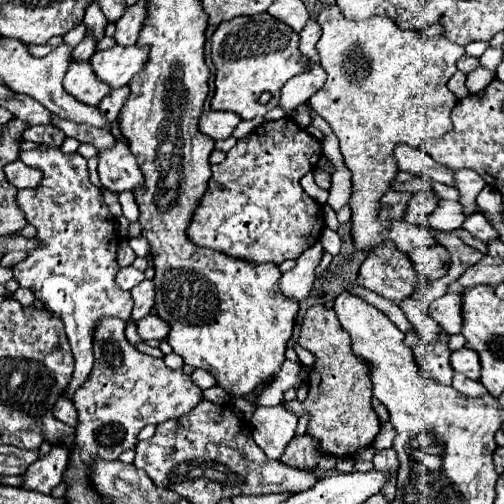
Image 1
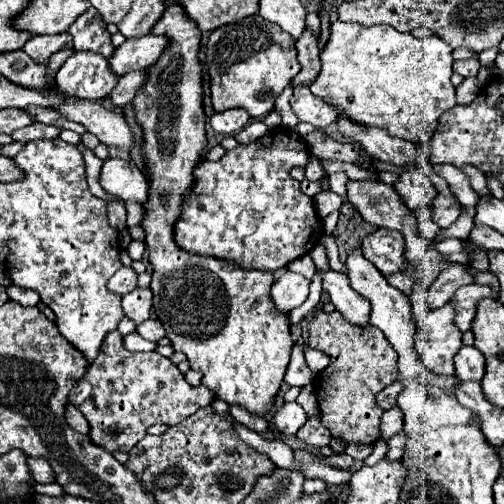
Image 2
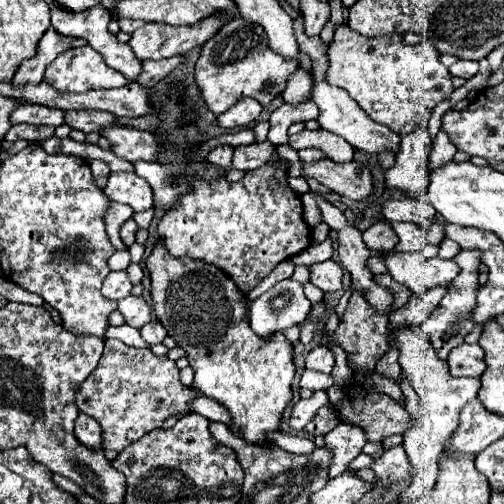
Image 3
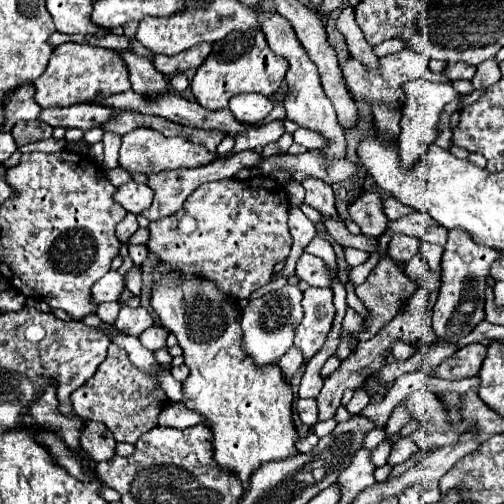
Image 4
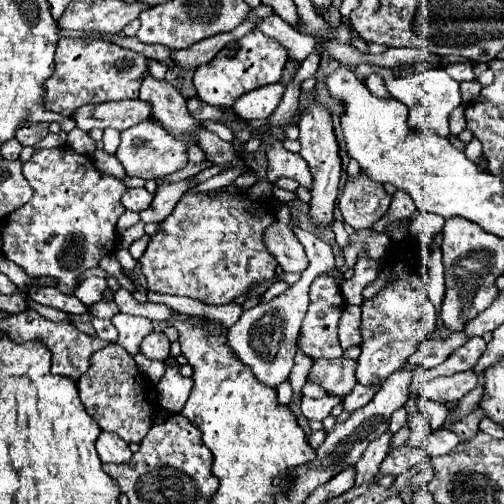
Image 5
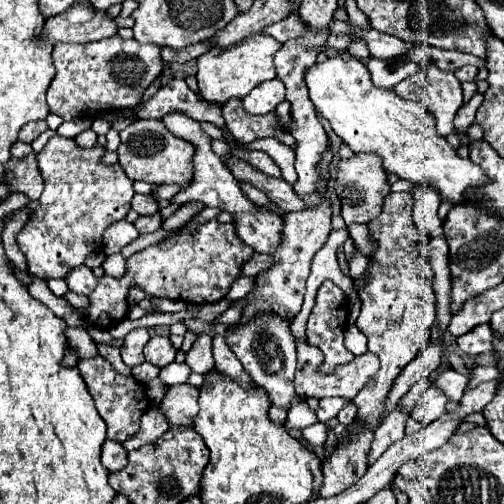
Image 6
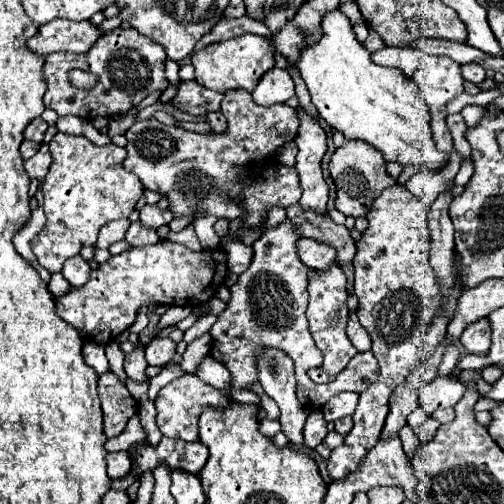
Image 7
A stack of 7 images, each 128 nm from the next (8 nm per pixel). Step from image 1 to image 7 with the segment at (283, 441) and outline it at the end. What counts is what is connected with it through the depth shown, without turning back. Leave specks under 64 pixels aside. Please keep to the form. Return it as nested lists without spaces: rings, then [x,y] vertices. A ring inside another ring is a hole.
[[[340,392],[336,394],[332,400],[328,400],[328,404],[324,404],[322,412],[324,412],[324,418],[328,422],[334,422],[338,418],[344,418],[344,416],[352,416],[354,410],[356,410],[356,404],[358,404],[358,396],[356,392]]]

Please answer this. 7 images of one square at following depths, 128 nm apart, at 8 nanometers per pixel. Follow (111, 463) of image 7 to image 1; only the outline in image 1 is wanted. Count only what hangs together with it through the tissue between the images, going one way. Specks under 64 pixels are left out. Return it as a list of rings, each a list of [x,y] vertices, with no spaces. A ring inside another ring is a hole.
[[[60,396],[60,400],[56,402],[56,406],[54,406],[54,416],[56,416],[60,422],[64,422],[64,424],[70,424],[70,426],[76,426],[76,424],[78,424],[78,412],[76,412],[72,400],[68,400],[68,398],[64,398],[64,396]]]

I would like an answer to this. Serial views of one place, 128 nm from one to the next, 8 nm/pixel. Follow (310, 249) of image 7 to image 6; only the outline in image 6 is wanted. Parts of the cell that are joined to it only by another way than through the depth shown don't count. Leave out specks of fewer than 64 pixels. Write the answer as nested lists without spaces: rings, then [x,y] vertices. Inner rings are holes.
[[[334,230],[330,234],[330,238],[326,240],[326,244],[314,254],[312,258],[312,272],[308,276],[308,282],[306,282],[306,296],[304,296],[304,306],[298,314],[298,320],[292,324],[292,332],[296,338],[304,338],[304,330],[306,330],[306,320],[308,320],[308,314],[312,310],[312,304],[314,304],[314,296],[316,296],[316,290],[320,288],[322,282],[330,280],[334,282],[336,286],[344,288],[344,294],[348,296],[350,302],[358,302],[358,292],[354,292],[354,284],[352,284],[352,278],[344,276],[340,266],[338,266],[338,260],[336,260],[336,250],[346,242],[348,238],[348,230]]]

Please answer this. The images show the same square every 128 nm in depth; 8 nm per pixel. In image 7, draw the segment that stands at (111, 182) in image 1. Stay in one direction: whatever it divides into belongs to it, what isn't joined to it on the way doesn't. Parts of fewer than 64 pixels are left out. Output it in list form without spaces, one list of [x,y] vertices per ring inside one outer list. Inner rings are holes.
[[[156,204],[154,206],[144,206],[140,210],[140,222],[146,226],[146,228],[152,228],[152,230],[158,230],[160,226],[166,226],[172,222],[172,214],[166,212],[166,210],[160,210]]]

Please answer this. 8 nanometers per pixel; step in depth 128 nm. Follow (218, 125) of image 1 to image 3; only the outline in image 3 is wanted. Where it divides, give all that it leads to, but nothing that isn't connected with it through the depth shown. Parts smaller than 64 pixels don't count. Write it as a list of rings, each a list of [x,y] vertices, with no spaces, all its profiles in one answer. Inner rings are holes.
[[[240,98],[232,108],[228,108],[224,114],[218,116],[218,122],[226,130],[238,130],[254,124],[262,112],[262,106],[258,100],[252,98]]]

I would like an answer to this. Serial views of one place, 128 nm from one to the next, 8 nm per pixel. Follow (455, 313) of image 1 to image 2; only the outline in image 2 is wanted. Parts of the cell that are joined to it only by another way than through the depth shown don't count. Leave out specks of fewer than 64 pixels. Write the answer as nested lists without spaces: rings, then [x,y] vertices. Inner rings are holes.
[[[468,284],[468,286],[462,286],[452,300],[456,300],[456,308],[458,308],[458,314],[456,314],[456,326],[466,332],[472,328],[472,322],[474,322],[474,316],[476,316],[476,308],[480,304],[482,298],[494,298],[498,300],[498,292],[492,288],[492,286],[482,286],[482,284]]]

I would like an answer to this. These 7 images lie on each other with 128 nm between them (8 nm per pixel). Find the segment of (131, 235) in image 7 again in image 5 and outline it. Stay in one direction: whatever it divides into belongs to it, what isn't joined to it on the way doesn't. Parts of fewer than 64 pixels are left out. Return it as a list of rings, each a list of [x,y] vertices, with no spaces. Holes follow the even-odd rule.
[[[182,180],[182,182],[176,182],[176,184],[158,184],[158,192],[150,204],[150,208],[142,210],[140,212],[140,220],[144,224],[150,224],[150,222],[164,222],[170,212],[174,210],[176,202],[182,198],[182,194],[186,190],[190,190],[190,180]]]

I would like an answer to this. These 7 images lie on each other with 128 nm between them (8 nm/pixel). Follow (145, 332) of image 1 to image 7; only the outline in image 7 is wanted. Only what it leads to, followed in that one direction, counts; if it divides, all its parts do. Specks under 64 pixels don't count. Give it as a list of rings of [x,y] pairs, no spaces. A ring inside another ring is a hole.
[[[156,336],[148,346],[146,346],[146,362],[148,366],[164,366],[172,360],[176,354],[176,344],[170,338],[160,338]]]

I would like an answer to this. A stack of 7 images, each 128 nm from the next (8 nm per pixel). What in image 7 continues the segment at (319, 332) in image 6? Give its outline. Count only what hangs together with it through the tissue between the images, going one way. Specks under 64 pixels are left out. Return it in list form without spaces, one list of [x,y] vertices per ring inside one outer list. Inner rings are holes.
[[[332,264],[326,270],[308,270],[308,294],[310,294],[310,302],[308,302],[306,318],[310,322],[310,334],[324,356],[322,366],[310,368],[308,376],[316,384],[324,384],[324,382],[332,382],[336,378],[336,374],[358,354],[358,350],[352,346],[350,338],[346,336],[348,292],[346,292],[346,276],[344,276],[342,268],[338,264]]]

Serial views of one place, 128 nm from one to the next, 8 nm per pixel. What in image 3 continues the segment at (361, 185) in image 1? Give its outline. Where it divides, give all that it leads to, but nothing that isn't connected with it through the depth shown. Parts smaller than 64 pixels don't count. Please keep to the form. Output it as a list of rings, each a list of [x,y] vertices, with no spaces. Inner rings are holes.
[[[342,24],[334,34],[328,82],[344,88],[372,120],[396,134],[412,132],[414,122],[428,126],[432,108],[454,92],[452,76],[438,62],[438,52],[430,42],[406,46],[402,36],[366,38],[348,24]],[[444,238],[444,242],[440,244],[440,252],[438,252],[438,256],[440,256],[440,258],[452,258],[452,256],[456,256],[458,250],[460,250],[460,246],[458,246],[454,240]]]

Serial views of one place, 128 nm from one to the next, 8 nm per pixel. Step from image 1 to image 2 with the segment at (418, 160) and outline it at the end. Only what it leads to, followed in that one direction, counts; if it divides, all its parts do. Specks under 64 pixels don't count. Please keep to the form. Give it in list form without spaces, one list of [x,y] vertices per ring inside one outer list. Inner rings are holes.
[[[338,112],[336,126],[346,140],[358,142],[368,156],[374,156],[394,166],[416,162],[416,144],[406,142],[402,138],[392,138],[384,128],[364,126],[360,122],[350,120],[344,112]]]

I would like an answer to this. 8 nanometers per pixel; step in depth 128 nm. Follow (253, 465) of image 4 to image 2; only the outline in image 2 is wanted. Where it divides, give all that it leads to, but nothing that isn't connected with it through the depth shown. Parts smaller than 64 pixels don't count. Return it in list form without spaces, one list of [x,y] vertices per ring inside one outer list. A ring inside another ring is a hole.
[[[166,4],[166,12],[162,14],[162,18],[156,22],[156,26],[152,28],[152,34],[164,34],[170,38],[170,46],[166,48],[166,52],[160,56],[160,60],[150,68],[150,76],[144,84],[144,88],[138,92],[138,96],[134,98],[134,106],[136,106],[136,118],[140,122],[140,126],[144,128],[144,158],[146,158],[146,164],[148,164],[148,170],[150,170],[150,176],[152,176],[152,182],[150,182],[150,198],[148,202],[144,204],[146,208],[146,216],[142,220],[142,226],[146,230],[146,244],[148,244],[148,260],[152,264],[152,282],[150,282],[150,290],[154,292],[154,312],[158,316],[158,320],[164,324],[164,330],[166,330],[166,336],[170,338],[174,350],[182,350],[186,356],[188,356],[188,362],[190,362],[190,368],[192,370],[200,370],[204,374],[202,378],[202,384],[206,388],[210,388],[214,392],[214,396],[222,398],[224,402],[228,404],[236,404],[236,406],[242,406],[244,410],[248,410],[250,414],[254,416],[266,416],[266,412],[274,406],[274,398],[280,390],[280,384],[284,380],[284,374],[286,374],[286,368],[288,368],[288,362],[290,362],[290,352],[292,352],[292,338],[290,338],[290,326],[288,326],[288,316],[272,316],[272,300],[268,300],[268,288],[272,286],[274,278],[270,272],[260,272],[260,270],[242,270],[238,268],[236,264],[232,262],[224,262],[224,260],[218,260],[218,258],[208,258],[208,256],[196,256],[196,254],[188,254],[184,250],[180,250],[174,242],[174,236],[172,236],[172,226],[174,222],[178,220],[180,216],[180,204],[182,204],[182,194],[192,186],[192,168],[198,164],[198,158],[200,158],[200,152],[204,150],[206,146],[206,132],[204,132],[204,124],[206,124],[206,116],[204,116],[204,108],[202,108],[202,68],[200,68],[200,62],[198,62],[198,48],[200,48],[200,30],[196,28],[196,24],[192,24],[192,20],[188,20],[188,16],[184,16],[184,12],[180,12],[180,8],[168,8]]]

